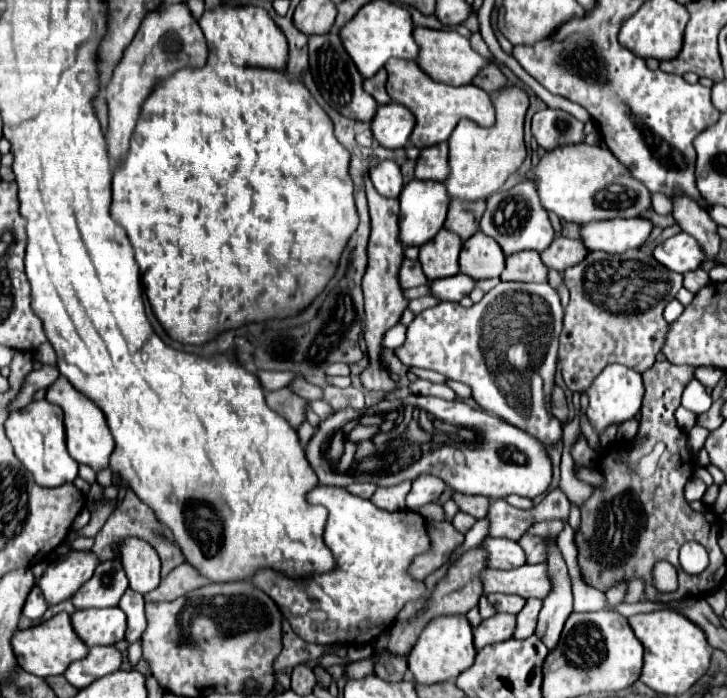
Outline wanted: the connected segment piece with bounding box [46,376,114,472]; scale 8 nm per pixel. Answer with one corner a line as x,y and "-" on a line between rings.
62,376
52,386
48,386
46,400
52,402
52,404
58,404
64,410
66,446
68,446
70,456
78,464
90,466
94,472
100,472
100,470
108,468
110,466
110,454
114,450
114,440
112,440
112,434
110,434
110,430
106,426
106,418
104,418
102,410
98,410
98,406
94,406
94,402
90,402
90,398
86,398
82,392
78,392

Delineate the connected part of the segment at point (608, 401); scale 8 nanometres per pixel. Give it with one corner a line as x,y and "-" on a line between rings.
610,364
594,378
594,382
590,384
590,388
584,394
588,396
588,402
590,402
588,410
586,410
588,422
600,436
602,430
606,430
606,426
630,420
640,412
642,398
644,398
644,382
636,370
622,366
622,364

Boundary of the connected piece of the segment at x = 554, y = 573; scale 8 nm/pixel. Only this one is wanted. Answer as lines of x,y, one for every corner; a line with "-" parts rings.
554,534
544,536
544,544
546,544
546,562
544,564
546,564
548,578
552,582
552,590
544,598
544,606
538,616
536,634
552,650
560,638
566,618
572,614
572,582
568,576
564,556
558,548
556,536

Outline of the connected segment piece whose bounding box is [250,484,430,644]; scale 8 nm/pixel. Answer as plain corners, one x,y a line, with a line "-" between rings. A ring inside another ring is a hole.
318,484
308,492
306,500
310,504
320,504
328,510
324,542
330,548
330,552
336,560
336,566
326,574
312,574
306,580
294,580
282,572
272,570
272,568
262,568
250,578
250,582
254,586
258,586
258,590
262,590
262,592
270,594
270,598
274,598
280,612
284,614
284,618
290,620
292,630
306,642
316,642
316,644
372,642
376,636
380,636
394,622
396,614
402,610
402,606
406,602
418,600
426,592
424,582
416,582
408,576
408,566
410,566
412,558
430,548
424,518
410,510
388,512
388,510
376,508
370,500
350,494
346,488
334,488
334,486
-
296,616
300,616
300,622
294,622

